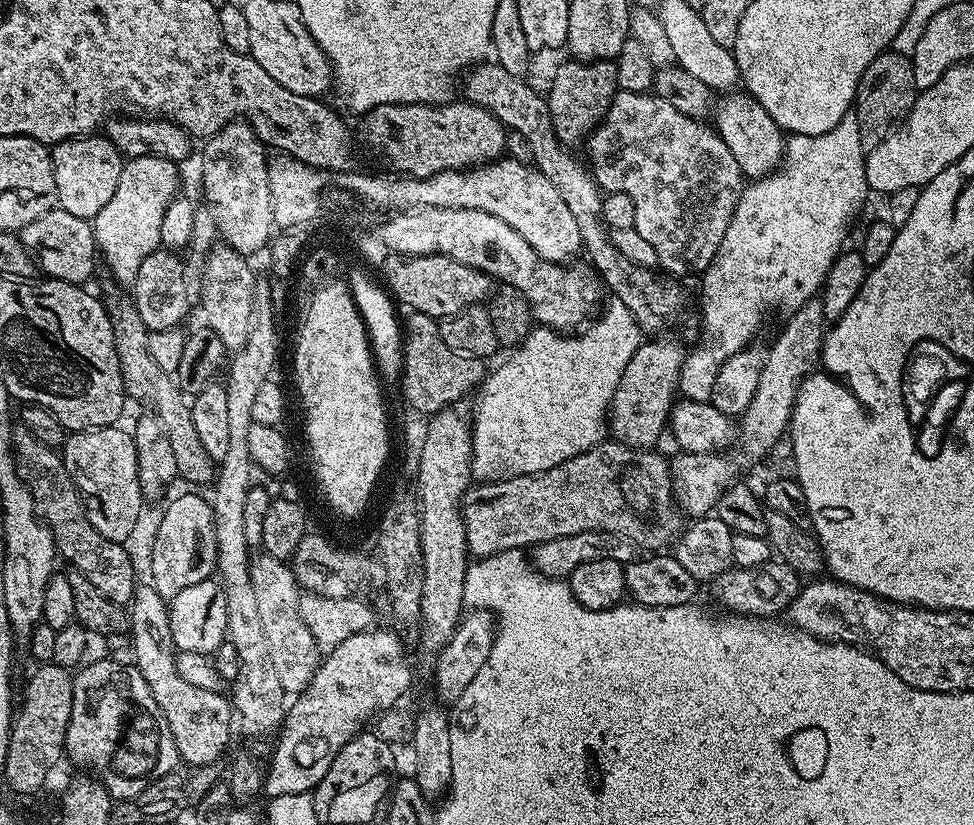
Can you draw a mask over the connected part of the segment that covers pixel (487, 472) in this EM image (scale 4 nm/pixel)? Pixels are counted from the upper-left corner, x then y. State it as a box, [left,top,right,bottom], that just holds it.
[471,298,642,482]

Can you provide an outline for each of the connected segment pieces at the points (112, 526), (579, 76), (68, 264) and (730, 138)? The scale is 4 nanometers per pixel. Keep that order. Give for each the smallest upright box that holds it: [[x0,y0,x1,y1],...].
[[62,426,146,541],[546,60,616,146],[20,206,98,285],[714,90,785,178]]

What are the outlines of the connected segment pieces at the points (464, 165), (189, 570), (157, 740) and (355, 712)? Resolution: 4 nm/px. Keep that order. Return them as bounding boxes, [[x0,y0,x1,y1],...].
[[364,102,506,180],[148,494,217,602],[64,660,181,801],[262,630,412,797]]

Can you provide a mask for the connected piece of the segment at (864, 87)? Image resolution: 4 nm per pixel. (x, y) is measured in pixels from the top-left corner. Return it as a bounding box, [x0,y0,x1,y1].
[854,50,918,153]

